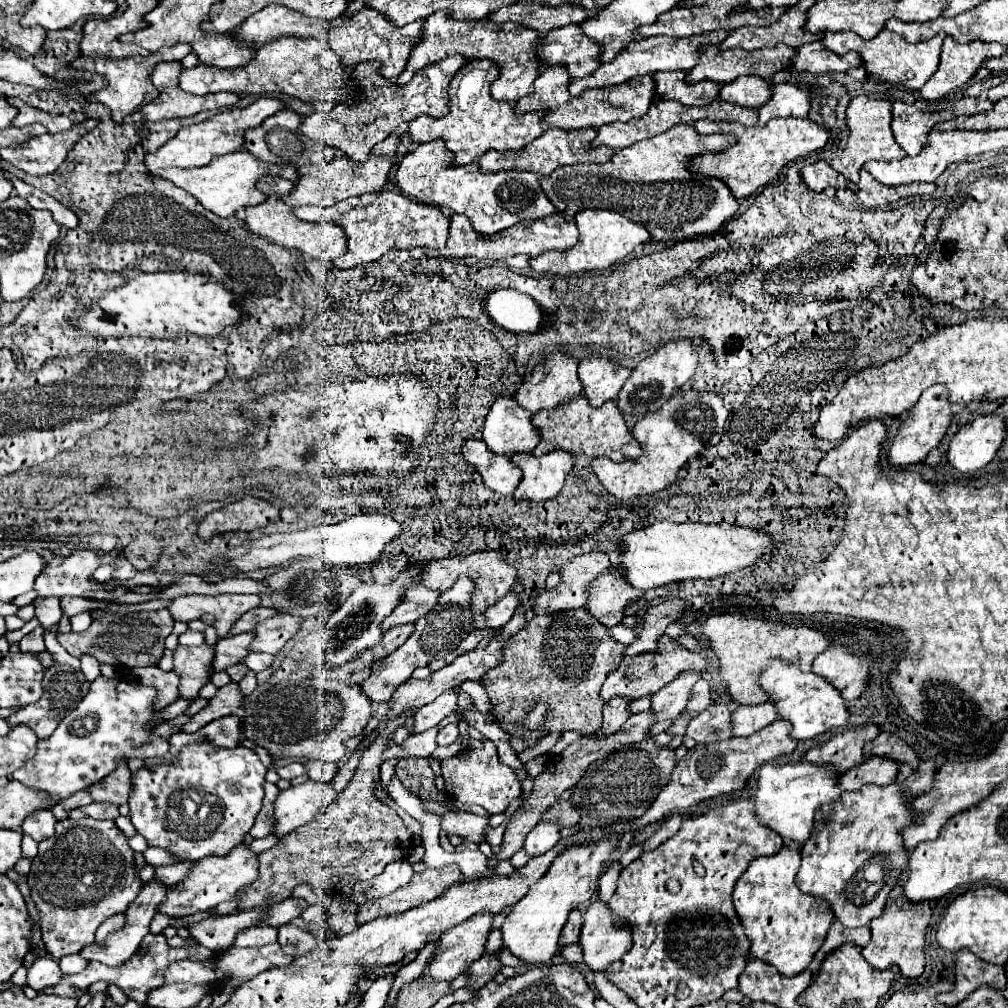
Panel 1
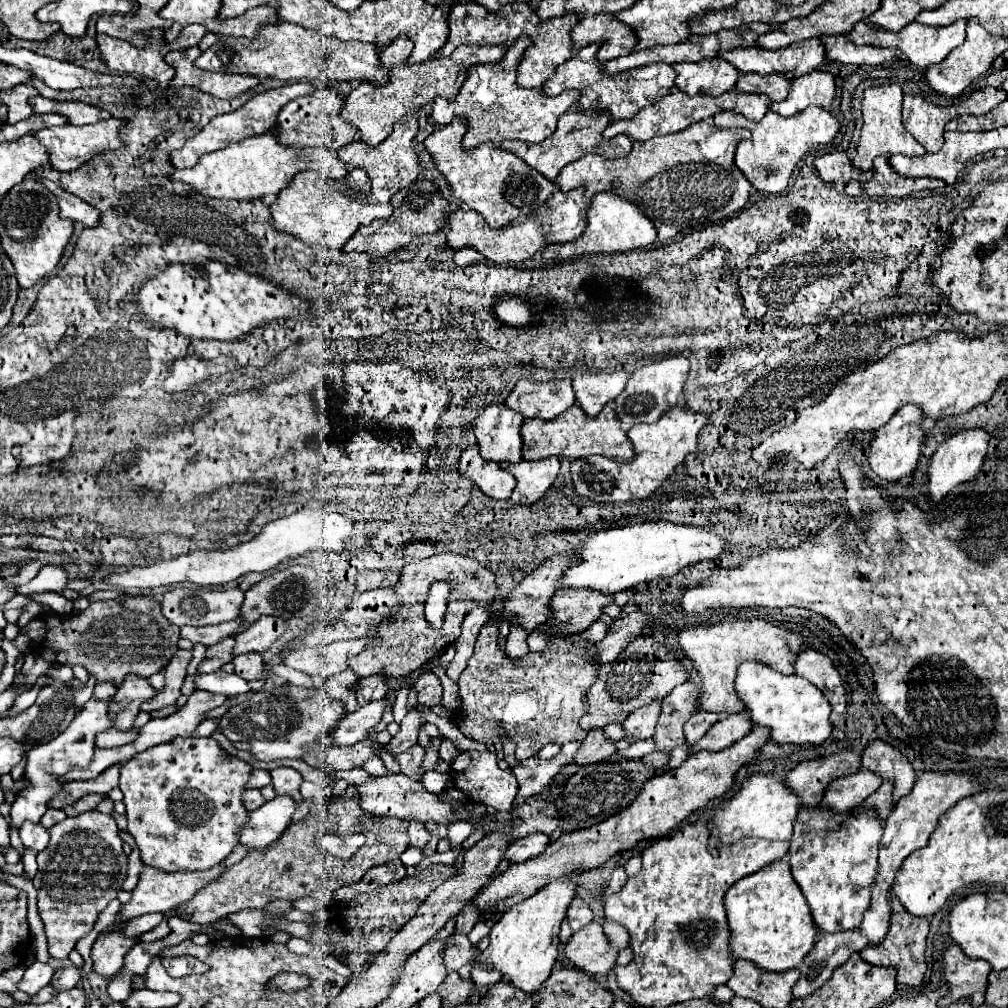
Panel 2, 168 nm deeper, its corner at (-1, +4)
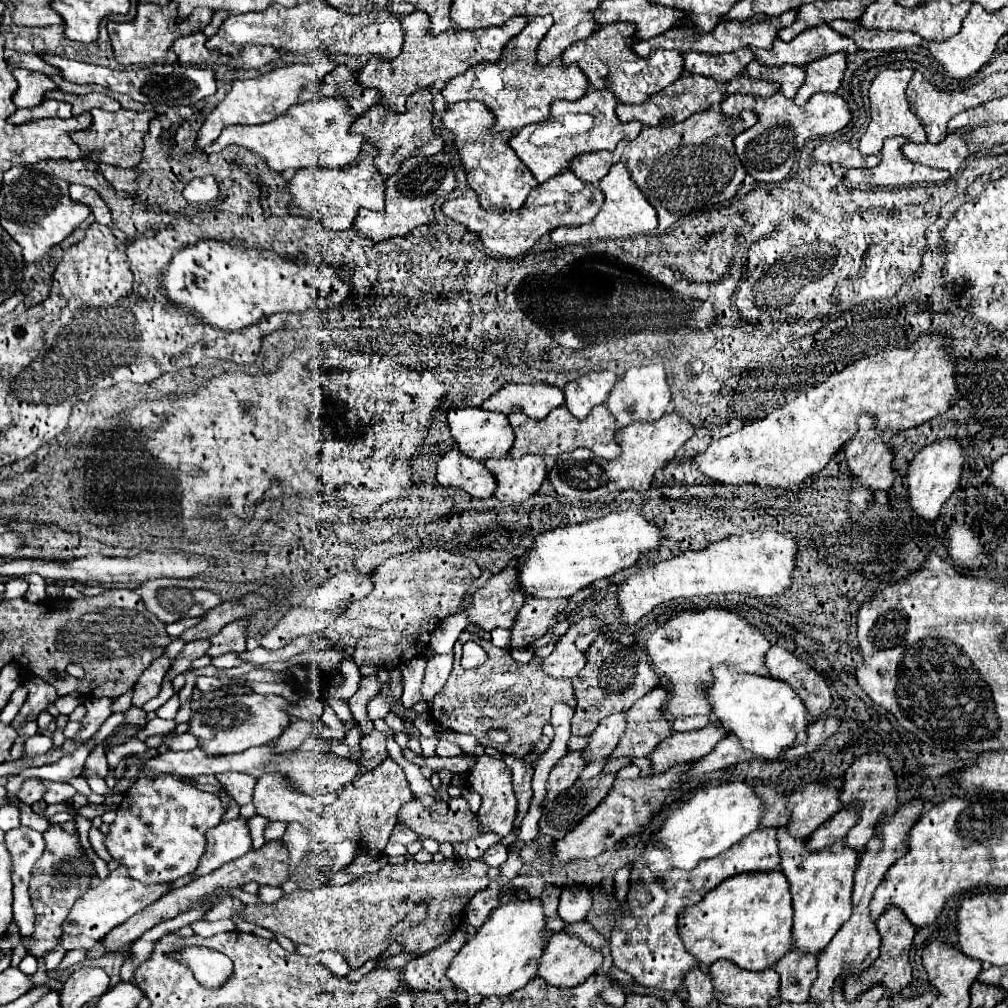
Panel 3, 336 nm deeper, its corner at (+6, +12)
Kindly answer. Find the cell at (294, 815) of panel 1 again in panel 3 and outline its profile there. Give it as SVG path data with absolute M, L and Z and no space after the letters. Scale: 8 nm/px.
M243 820L221 822L207 834L205 854L201 856L199 866L195 868L193 876L205 876L215 872L219 866L247 854L251 850L251 834L249 826Z

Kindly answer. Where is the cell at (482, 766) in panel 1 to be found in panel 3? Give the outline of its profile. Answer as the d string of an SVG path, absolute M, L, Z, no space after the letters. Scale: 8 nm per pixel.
M479 756L475 768L471 768L469 776L465 776L465 782L469 788L473 788L475 792L481 794L481 808L477 812L479 832L481 834L495 832L497 836L505 838L513 830L513 822L517 816L517 798L515 798L515 792L511 786L511 772L505 766L505 762L491 758L491 756Z

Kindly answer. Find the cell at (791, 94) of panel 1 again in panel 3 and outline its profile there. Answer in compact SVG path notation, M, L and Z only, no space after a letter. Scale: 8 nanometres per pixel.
M835 52L823 58L817 58L815 62L811 62L805 72L807 72L807 80L805 86L801 86L801 90L795 96L797 104L805 104L813 94L817 92L837 92L843 80L847 68L847 54L845 52Z

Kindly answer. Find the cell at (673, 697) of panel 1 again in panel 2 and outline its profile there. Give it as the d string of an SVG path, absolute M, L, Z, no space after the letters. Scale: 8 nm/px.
M654 700L652 704L642 706L640 710L632 712L626 720L624 720L624 730L626 730L626 738L634 738L634 740L644 740L654 736L654 728L658 722L662 710L662 700Z

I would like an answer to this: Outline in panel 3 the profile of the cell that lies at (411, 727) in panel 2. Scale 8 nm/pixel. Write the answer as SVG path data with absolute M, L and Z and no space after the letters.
M377 730L363 736L361 744L359 744L361 746L361 756L355 758L355 762L365 772L373 770L373 766L377 766L377 762L383 762L389 756L387 748L385 748L385 742L387 742L387 736L383 732L377 732Z

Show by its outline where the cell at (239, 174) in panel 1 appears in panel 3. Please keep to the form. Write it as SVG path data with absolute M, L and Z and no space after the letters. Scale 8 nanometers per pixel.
M345 96L335 98L319 98L313 102L297 104L287 110L287 114L271 120L269 124L259 126L229 126L221 132L221 136L205 148L207 152L219 152L229 144L243 146L251 152L257 152L267 160L267 166L277 172L287 172L289 168L309 168L309 166L329 166L341 168L357 158L361 152L361 144L365 138L361 134L353 134L351 122L355 122L357 114L351 110Z

